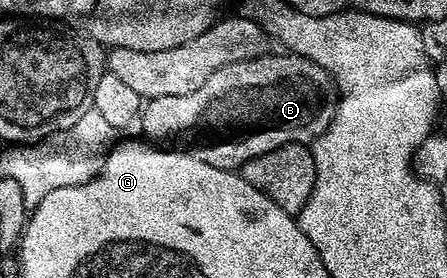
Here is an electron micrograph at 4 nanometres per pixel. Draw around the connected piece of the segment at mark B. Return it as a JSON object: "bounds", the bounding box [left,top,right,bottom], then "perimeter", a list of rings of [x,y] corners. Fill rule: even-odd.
{"bounds":[140,54,338,170],"perimeter":[[[267,54],[244,62],[232,62],[232,66],[216,70],[216,74],[212,74],[212,78],[208,78],[200,90],[192,90],[192,94],[172,94],[172,98],[146,100],[140,113],[142,132],[147,136],[143,137],[194,156],[208,166],[227,170],[241,169],[252,158],[260,158],[260,154],[268,154],[290,144],[313,145],[314,140],[328,130],[338,109],[334,80],[328,70],[316,66],[316,62],[308,58],[281,55]]]}

